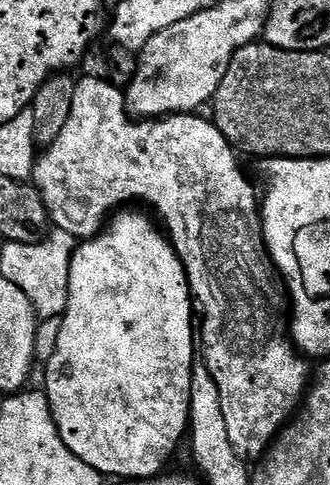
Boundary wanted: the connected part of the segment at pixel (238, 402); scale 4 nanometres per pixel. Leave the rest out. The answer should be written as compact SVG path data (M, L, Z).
M101 75L98 76L86 76L83 80L79 79L75 83L74 93L72 94L72 112L68 114L68 122L64 122L64 128L60 130L60 136L43 151L46 153L43 156L41 153L37 157L32 183L37 188L38 193L42 195L49 223L57 231L67 232L76 238L97 236L107 221L111 219L112 213L121 209L123 205L133 205L130 204L133 200L143 200L147 204L147 206L145 205L147 209L154 208L155 213L153 212L153 215L160 221L165 235L174 246L174 251L178 253L190 283L190 295L196 305L197 315L200 317L200 348L201 351L202 348L206 351L204 363L218 387L220 406L224 414L224 426L228 430L228 442L232 442L232 450L238 455L239 460L243 462L261 461L266 454L266 449L270 447L287 421L295 415L296 409L307 391L308 376L306 380L307 361L303 359L298 349L292 346L291 337L288 335L288 296L284 291L283 281L274 267L274 260L270 257L270 251L266 248L266 239L262 236L259 193L257 191L254 193L249 178L242 173L242 168L238 165L239 153L234 145L227 142L222 131L207 117L205 120L202 114L175 114L161 118L132 118L130 113L126 111L126 97L123 89L119 85L111 84Z

